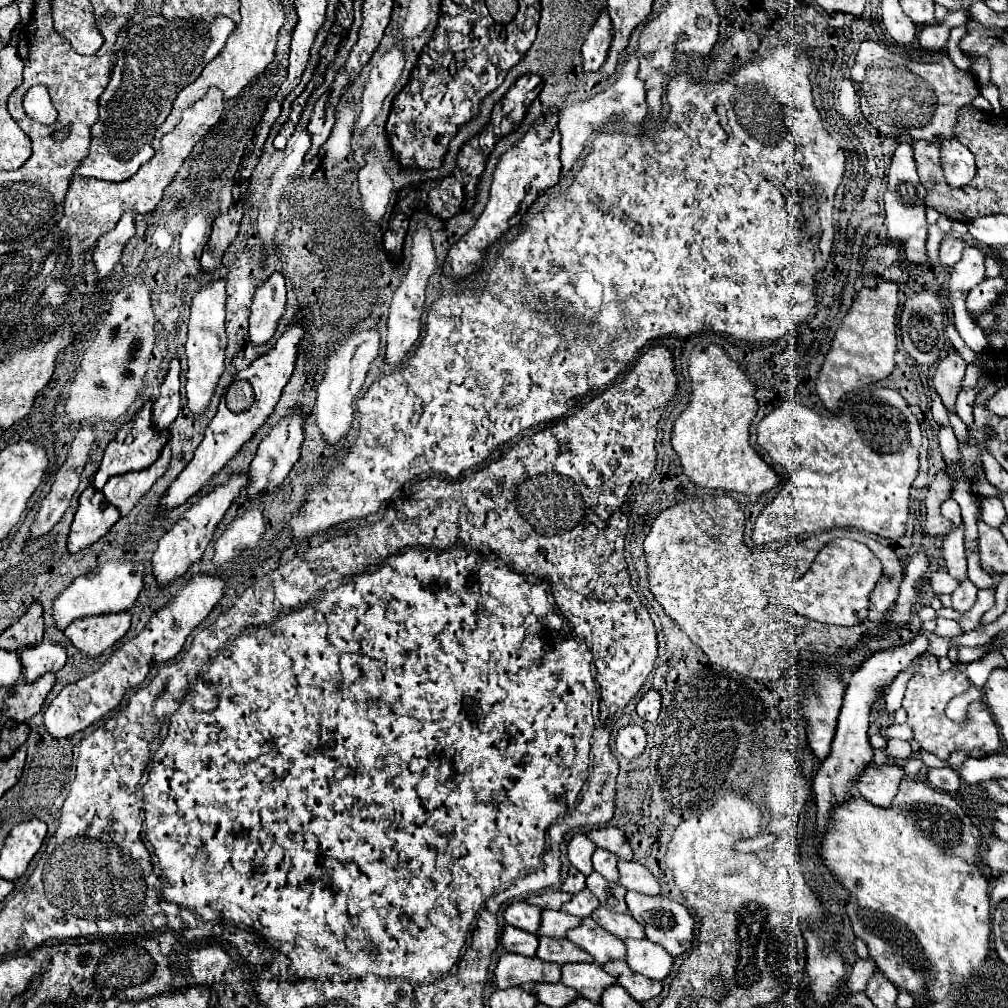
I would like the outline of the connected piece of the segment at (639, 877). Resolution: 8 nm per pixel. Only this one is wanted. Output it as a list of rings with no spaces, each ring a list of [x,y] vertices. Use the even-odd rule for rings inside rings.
[[[618,860],[618,870],[620,870],[620,884],[626,888],[626,890],[634,890],[634,892],[640,892],[640,894],[658,894],[660,892],[660,884],[656,880],[656,876],[644,868],[642,864],[638,862],[626,862],[626,860]]]

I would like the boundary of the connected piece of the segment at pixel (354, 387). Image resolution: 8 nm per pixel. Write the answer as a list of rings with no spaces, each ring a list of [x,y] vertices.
[[[366,330],[360,334],[352,334],[350,338],[342,340],[342,344],[334,350],[334,354],[328,358],[328,370],[324,374],[324,380],[318,388],[318,400],[316,400],[316,424],[322,430],[322,436],[326,444],[334,446],[340,440],[346,438],[346,434],[352,428],[354,420],[354,398],[362,390],[366,372],[370,368],[370,362],[378,356],[380,348],[380,336],[376,330]]]

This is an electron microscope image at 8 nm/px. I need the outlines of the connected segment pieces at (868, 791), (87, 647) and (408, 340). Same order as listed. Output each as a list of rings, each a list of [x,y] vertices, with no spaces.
[[[870,762],[868,770],[860,776],[856,788],[868,802],[882,808],[890,808],[898,794],[898,786],[902,778],[904,778],[904,770],[900,766],[886,764],[884,768],[874,768],[874,764]]]
[[[130,612],[126,614],[100,614],[100,618],[84,618],[72,622],[64,630],[64,636],[84,656],[98,658],[112,648],[130,628]]]
[[[418,224],[418,232],[414,234],[414,246],[412,246],[412,262],[410,270],[400,282],[398,290],[394,292],[392,304],[390,304],[390,318],[388,318],[388,342],[386,342],[386,362],[390,366],[400,366],[406,358],[414,342],[420,338],[422,332],[422,312],[424,312],[424,302],[426,302],[426,286],[428,278],[432,276],[436,268],[436,254],[432,248],[430,240],[430,230],[424,224]]]

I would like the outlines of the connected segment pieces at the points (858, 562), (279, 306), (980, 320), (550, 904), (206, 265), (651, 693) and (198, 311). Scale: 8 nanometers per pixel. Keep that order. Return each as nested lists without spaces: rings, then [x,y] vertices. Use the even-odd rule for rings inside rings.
[[[832,540],[818,552],[810,570],[792,584],[792,608],[818,622],[856,626],[868,616],[870,594],[881,576],[881,562],[864,544],[854,540]]]
[[[274,272],[258,290],[252,302],[248,338],[254,346],[262,346],[276,334],[278,322],[286,312],[284,276]]]
[[[984,312],[984,314],[976,316],[976,324],[978,324],[986,334],[992,334],[992,326],[996,324],[996,314],[994,314],[994,312]]]
[[[548,890],[548,892],[542,892],[542,894],[530,896],[530,898],[528,898],[528,902],[530,902],[530,904],[536,904],[536,906],[540,906],[540,908],[560,910],[560,906],[562,906],[562,904],[566,904],[570,898],[572,898],[572,896],[570,896],[570,894],[566,894],[566,892],[562,892],[562,890],[558,890],[558,892]]]
[[[236,202],[234,206],[230,206],[230,210],[226,214],[220,214],[214,220],[212,234],[208,238],[208,244],[204,246],[204,254],[200,258],[200,266],[204,272],[212,272],[212,270],[220,268],[224,252],[230,248],[230,244],[238,236],[240,220],[242,220],[242,202]]]
[[[648,690],[644,694],[644,698],[636,704],[636,712],[640,718],[644,718],[648,722],[656,722],[658,714],[660,714],[660,704],[662,704],[662,696],[656,690]]]
[[[224,280],[212,282],[210,286],[198,290],[192,298],[190,320],[188,320],[188,374],[186,374],[186,396],[188,408],[194,416],[202,416],[214,396],[214,388],[224,372],[224,348],[226,348],[226,330],[224,330]]]

